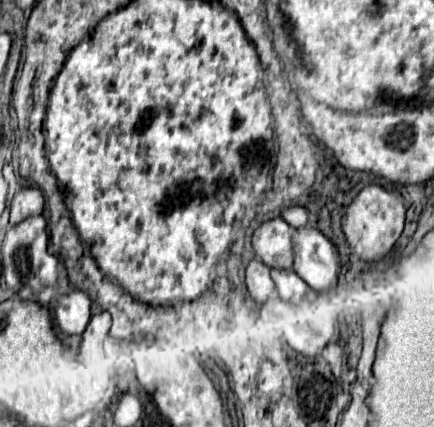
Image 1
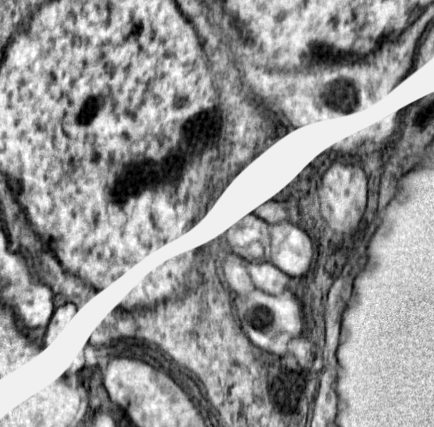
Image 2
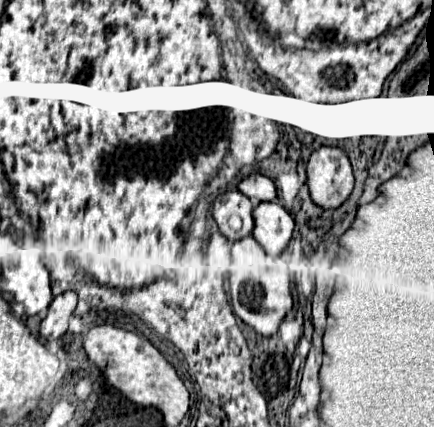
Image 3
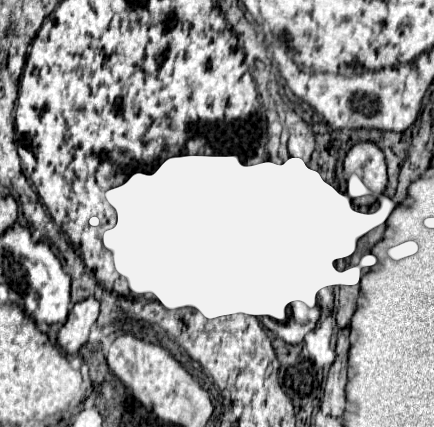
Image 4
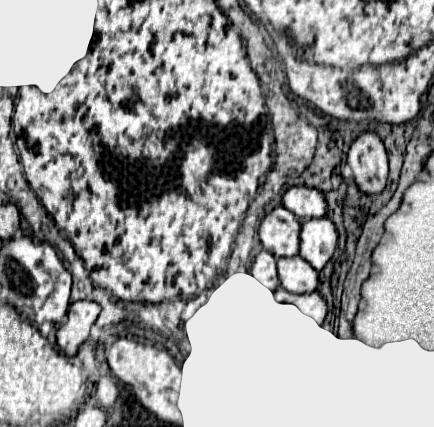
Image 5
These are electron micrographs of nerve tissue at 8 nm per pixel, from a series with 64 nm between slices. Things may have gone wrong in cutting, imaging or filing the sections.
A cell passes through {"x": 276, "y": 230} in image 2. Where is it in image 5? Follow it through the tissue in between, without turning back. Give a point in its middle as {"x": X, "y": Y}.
{"x": 318, "y": 236}

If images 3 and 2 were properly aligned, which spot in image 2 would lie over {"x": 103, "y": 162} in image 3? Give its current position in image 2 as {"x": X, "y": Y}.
{"x": 110, "y": 182}

